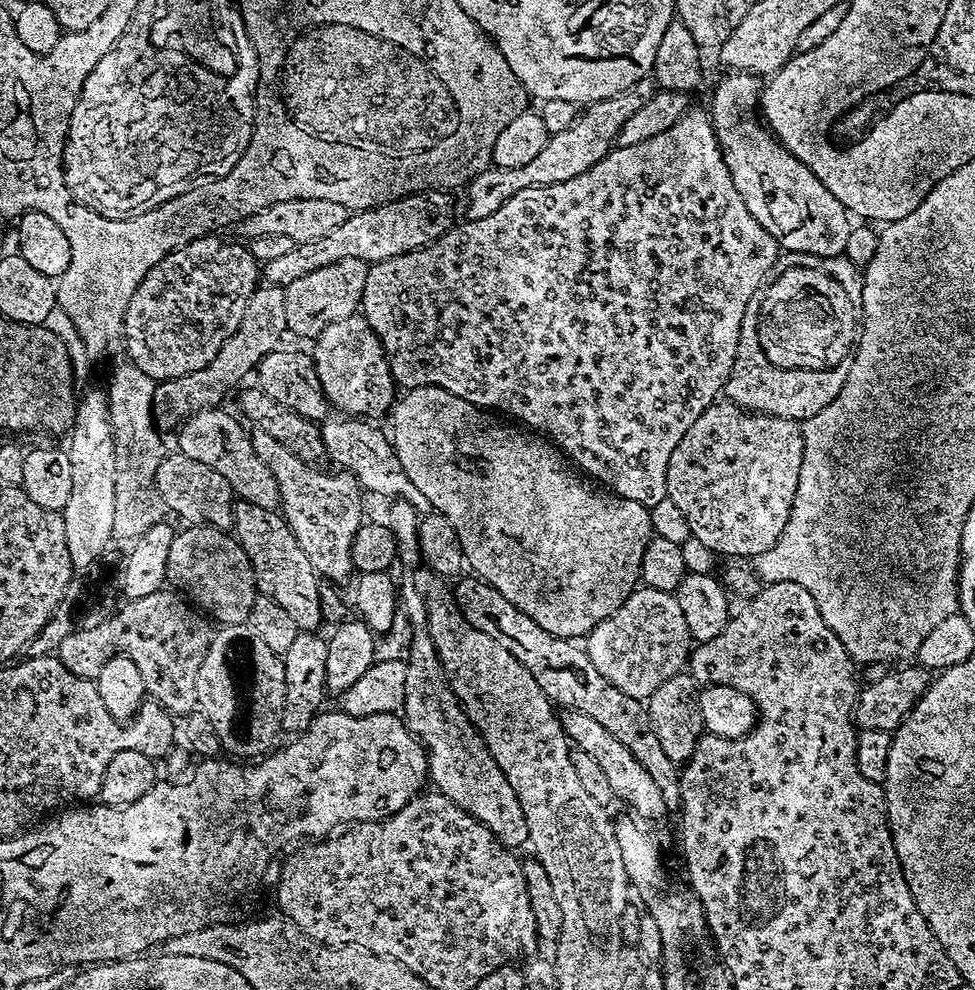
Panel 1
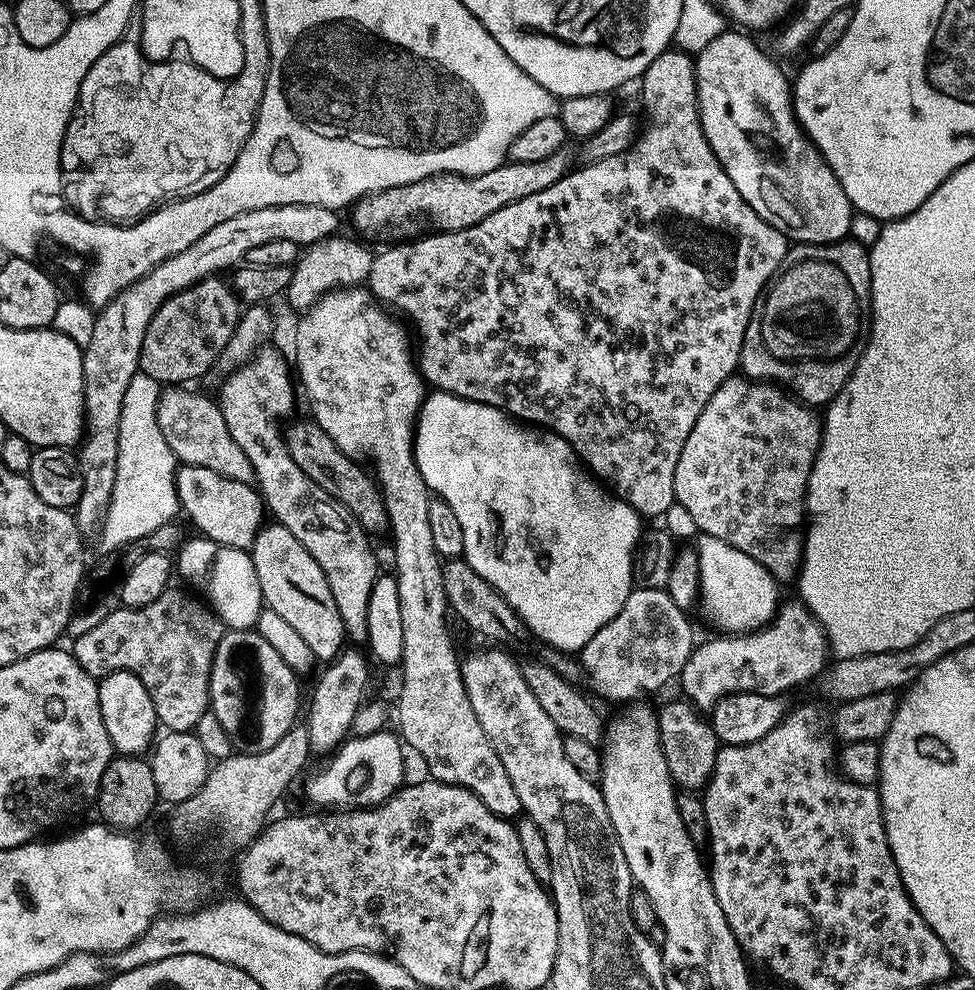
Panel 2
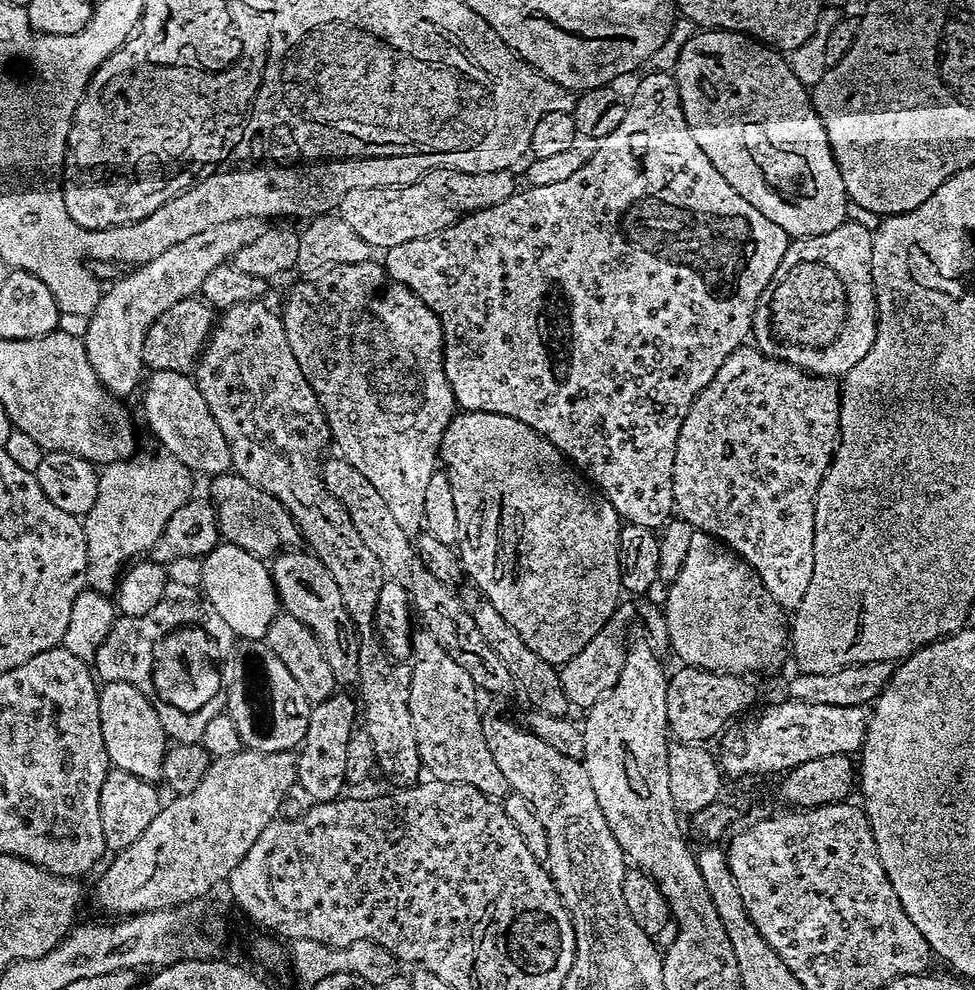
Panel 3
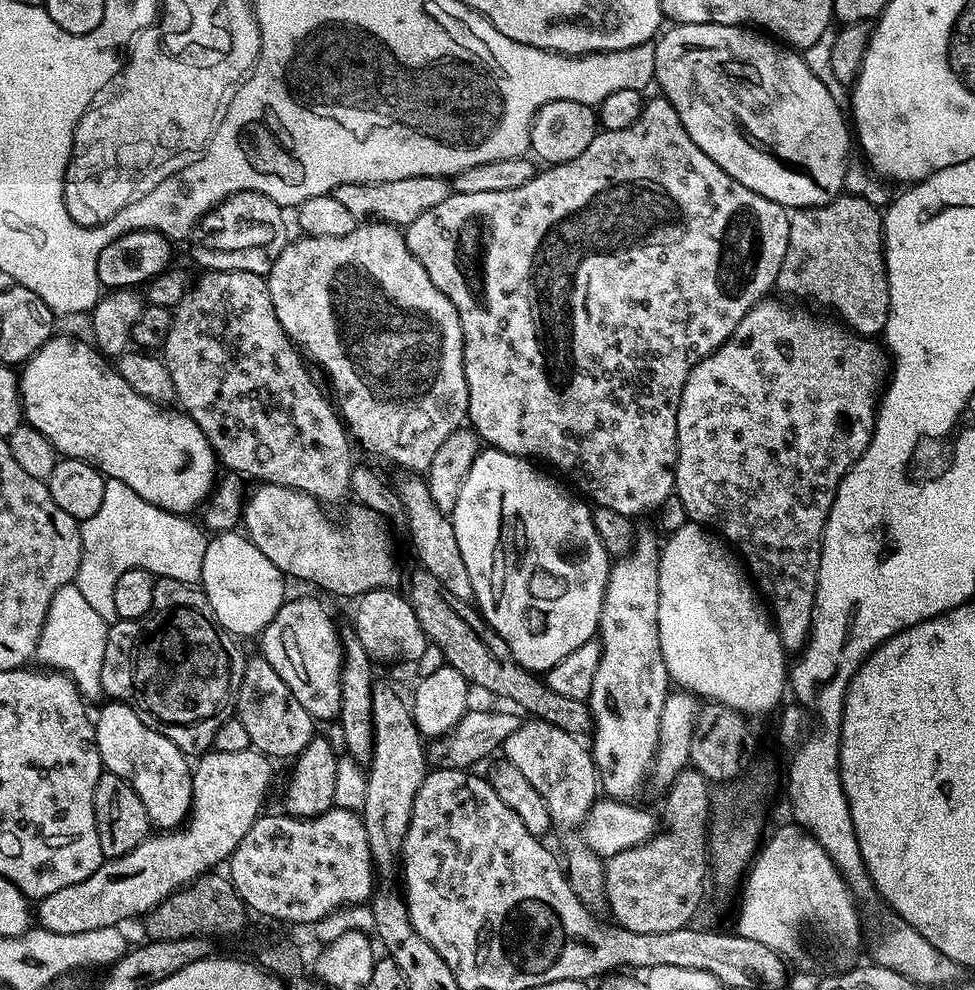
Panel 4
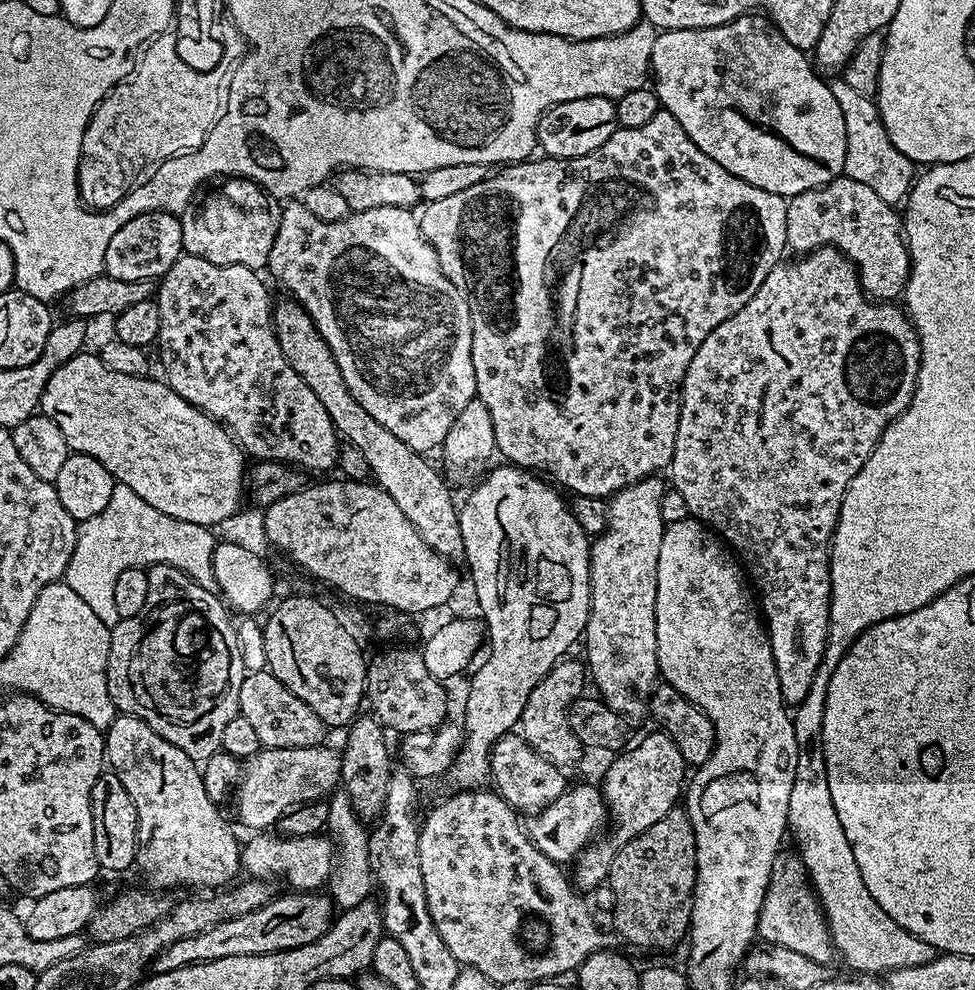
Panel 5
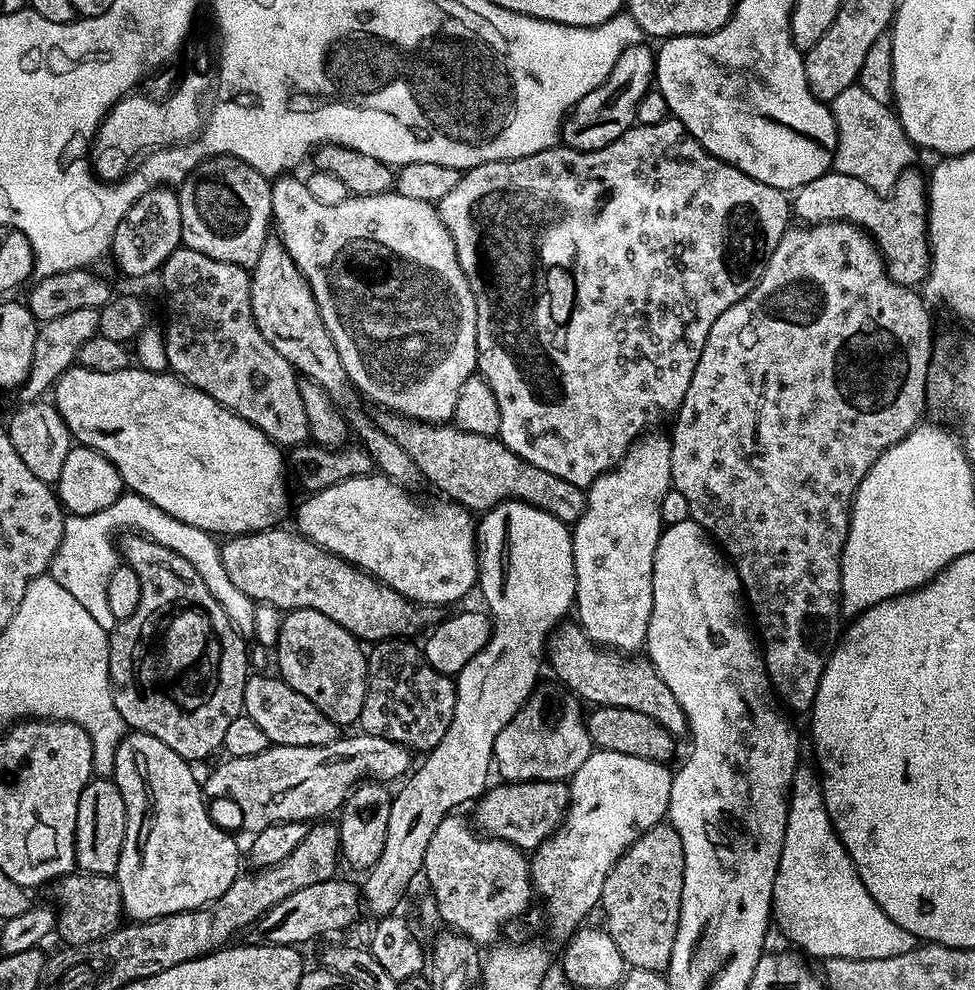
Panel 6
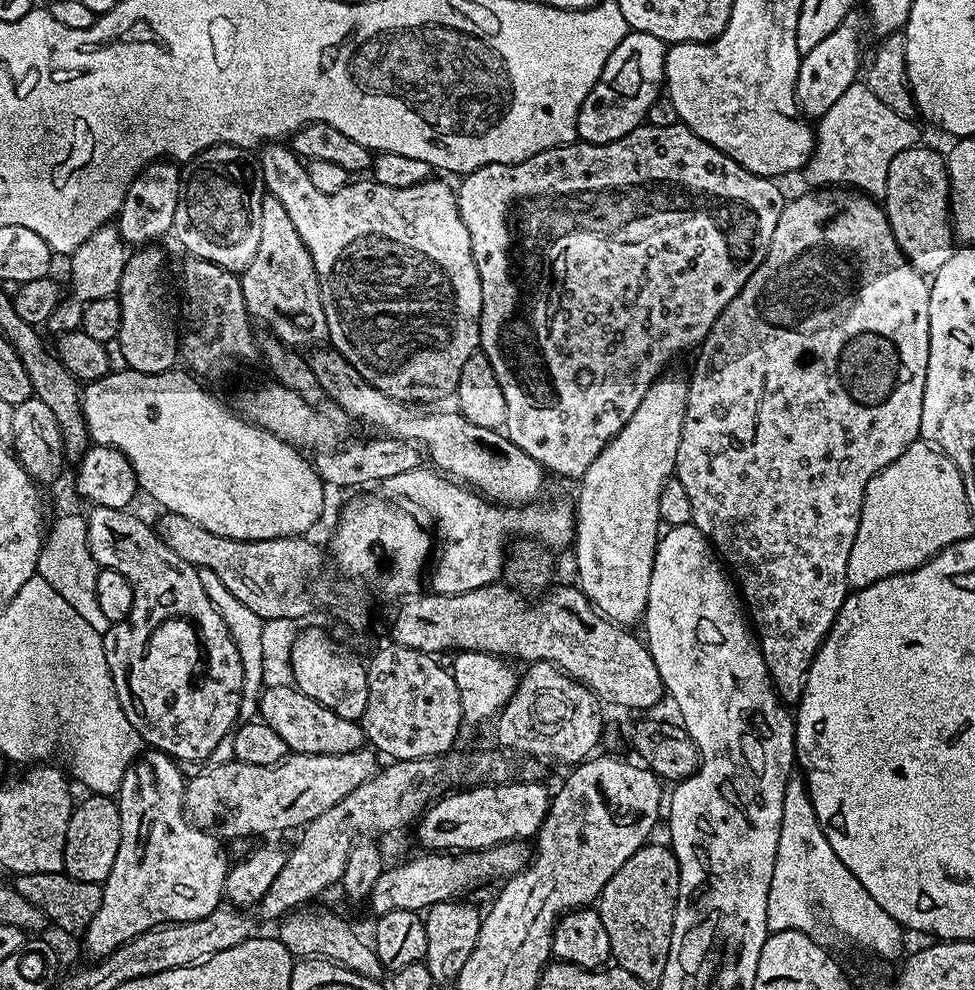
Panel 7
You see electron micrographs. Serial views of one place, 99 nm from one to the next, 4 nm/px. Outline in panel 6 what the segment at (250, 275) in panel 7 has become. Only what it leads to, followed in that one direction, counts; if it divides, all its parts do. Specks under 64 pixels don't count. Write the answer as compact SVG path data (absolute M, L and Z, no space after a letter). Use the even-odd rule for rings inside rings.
M270 238L264 243L262 254L258 254L258 262L252 265L250 275L252 313L258 330L262 330L262 338L266 338L266 342L270 342L270 346L274 346L274 350L278 350L278 354L282 354L282 358L286 358L286 362L290 362L303 379L312 380L329 395L347 420L351 435L360 439L357 440L359 447L367 452L373 465L383 475L397 482L408 482L414 476L410 454L406 454L398 442L382 431L371 415L367 416L360 409L359 393L348 381L334 346L334 338L330 338L330 330L326 330L326 322L322 322L318 302L280 239Z

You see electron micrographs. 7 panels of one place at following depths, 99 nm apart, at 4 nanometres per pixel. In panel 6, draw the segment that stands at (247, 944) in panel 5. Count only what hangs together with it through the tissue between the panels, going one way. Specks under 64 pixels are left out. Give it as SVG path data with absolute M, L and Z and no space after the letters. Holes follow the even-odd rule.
M333 878L326 882L314 882L314 886L305 886L303 890L294 890L290 898L282 898L278 906L269 910L263 918L256 921L250 929L253 944L277 944L278 946L305 946L319 936L328 936L331 932L340 932L348 928L362 912L362 892L348 880Z

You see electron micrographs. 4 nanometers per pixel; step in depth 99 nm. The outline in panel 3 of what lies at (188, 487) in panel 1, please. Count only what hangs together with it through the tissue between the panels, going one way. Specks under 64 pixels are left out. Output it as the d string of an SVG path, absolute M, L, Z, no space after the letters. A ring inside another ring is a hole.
M235 474L211 477L210 499L216 507L216 526L225 541L261 558L272 558L281 550L291 549L301 543L300 531L296 529L294 518L270 494L258 486L246 482L246 478Z

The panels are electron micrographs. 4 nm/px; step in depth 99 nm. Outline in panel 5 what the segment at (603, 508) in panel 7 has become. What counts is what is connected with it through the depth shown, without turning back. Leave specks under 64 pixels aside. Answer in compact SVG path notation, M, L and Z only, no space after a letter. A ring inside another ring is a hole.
M659 475L647 476L644 480L634 482L617 492L615 496L608 500L608 525L602 535L595 537L591 541L590 547L590 614L588 615L588 625L584 627L582 645L588 651L588 660L586 659L586 668L590 673L591 679L596 679L595 691L599 699L610 706L619 716L633 718L632 716L645 715L646 705L651 701L652 691L656 688L661 679L660 663L656 655L658 654L658 638L656 637L656 595L658 594L658 550L662 550L662 534L666 527L662 518L662 494L666 491L666 484L660 481Z

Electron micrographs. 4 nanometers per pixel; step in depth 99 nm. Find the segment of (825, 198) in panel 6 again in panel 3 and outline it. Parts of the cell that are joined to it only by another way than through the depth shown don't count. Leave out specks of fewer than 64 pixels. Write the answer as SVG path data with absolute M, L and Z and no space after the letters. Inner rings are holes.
M855 218L838 225L837 228L826 230L824 234L817 236L806 236L793 239L796 248L816 248L816 256L820 256L820 265L829 267L838 278L842 280L850 290L850 322L840 341L831 348L819 352L819 354L809 354L802 351L795 357L795 364L805 371L811 372L815 376L830 376L833 378L843 378L848 371L874 346L876 337L876 287L872 284L872 233L871 227L859 224Z

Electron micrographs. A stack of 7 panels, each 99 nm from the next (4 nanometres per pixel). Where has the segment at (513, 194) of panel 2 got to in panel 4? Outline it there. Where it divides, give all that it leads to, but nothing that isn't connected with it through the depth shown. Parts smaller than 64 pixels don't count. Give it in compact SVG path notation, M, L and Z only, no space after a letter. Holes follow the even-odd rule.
M417 174L410 178L384 180L375 182L349 182L339 184L331 193L350 214L354 214L357 222L379 222L407 226L418 218L418 214L426 214L426 210L434 210L438 202L442 202L450 195L450 184L440 174Z

